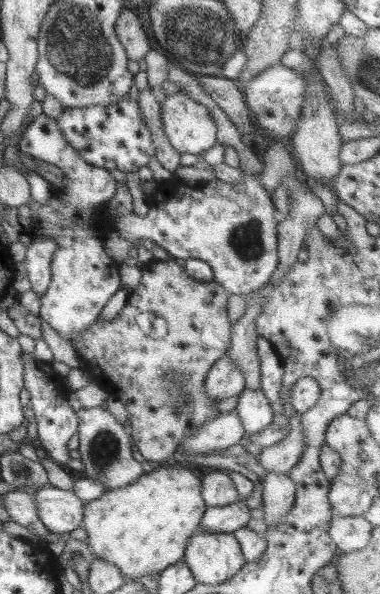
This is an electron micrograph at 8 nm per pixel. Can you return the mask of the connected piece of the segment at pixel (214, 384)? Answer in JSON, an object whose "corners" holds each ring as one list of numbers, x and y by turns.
{"corners":[[229,356,217,360,208,372,205,393,216,400,238,396,246,389,246,379,240,367]]}

